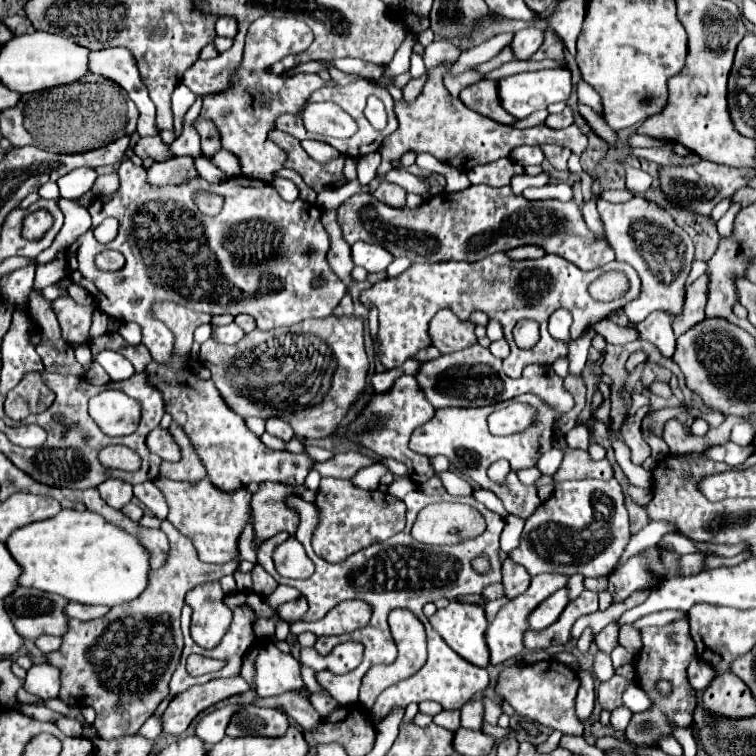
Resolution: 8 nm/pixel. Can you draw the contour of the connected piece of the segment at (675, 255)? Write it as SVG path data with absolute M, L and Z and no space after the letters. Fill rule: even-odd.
M633 196L625 204L611 204L603 198L597 200L597 210L605 224L607 242L615 252L615 260L627 262L641 278L641 292L623 310L631 322L645 320L655 310L667 310L679 314L683 308L683 284L693 262L693 242L683 228L679 228L673 216L647 202L643 196Z

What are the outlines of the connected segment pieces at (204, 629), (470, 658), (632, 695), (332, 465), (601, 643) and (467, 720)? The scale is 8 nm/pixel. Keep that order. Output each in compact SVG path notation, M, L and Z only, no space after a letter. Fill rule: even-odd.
M219 582L201 584L185 596L185 604L193 608L191 638L207 650L217 648L231 626L231 610L223 604L223 596Z
M455 600L447 608L437 610L429 622L445 640L445 644L461 658L475 666L487 668L489 650L483 640L487 620L479 604L463 604Z
M627 687L627 692L624 692L622 695L622 700L633 713L645 711L651 706L650 700L642 689L639 693L628 691Z
M345 452L345 454L335 454L331 460L325 462L315 462L313 470L321 474L321 478L351 478L359 468L373 464L375 460L369 456L363 456L359 452Z
M617 620L607 624L597 636L595 636L595 644L599 650L603 652L611 652L617 644L619 644L619 626L617 626Z
M475 698L461 708L461 726L481 730L481 724L483 724L483 702Z

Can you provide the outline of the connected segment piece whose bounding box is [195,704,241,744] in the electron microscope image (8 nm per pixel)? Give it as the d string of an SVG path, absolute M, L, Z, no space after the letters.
M229 704L229 706L221 706L209 714L205 714L201 718L201 722L197 724L197 736L207 742L207 744L217 744L219 740L225 738L225 730L227 724L231 722L231 716L239 710L239 704Z

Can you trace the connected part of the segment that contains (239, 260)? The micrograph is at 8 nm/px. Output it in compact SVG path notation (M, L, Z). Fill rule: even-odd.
M123 160L117 172L121 172L119 190L113 192L103 204L93 202L89 214L93 218L93 228L105 216L115 216L119 220L119 234L109 244L97 242L93 230L79 236L79 240L71 244L71 280L83 286L95 298L99 310L113 320L137 322L143 328L143 344L157 362L169 360L173 350L173 334L167 334L167 326L149 316L149 302L177 302L195 312L209 314L249 314L257 320L257 330L271 330L315 316L329 316L345 296L345 284L331 272L325 258L329 240L319 220L321 210L315 208L315 204L303 200L285 202L269 182L249 176L229 178L221 184L207 184L207 180L195 176L195 180L179 186L153 186L147 184L147 172L141 166L135 166L131 160ZM197 190L209 190L225 196L225 210L213 218L201 214L193 204L193 192ZM105 248L119 250L127 258L119 274L99 272L99 268L95 268L95 256ZM253 254L263 254L255 268ZM315 280L323 280L323 284L313 286Z

